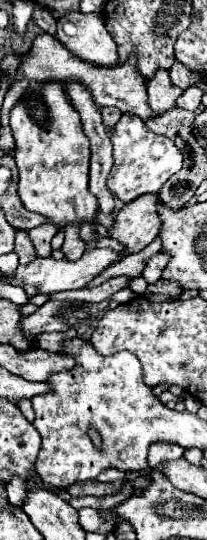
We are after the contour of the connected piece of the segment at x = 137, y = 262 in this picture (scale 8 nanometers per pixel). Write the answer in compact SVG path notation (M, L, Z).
M159 237L147 245L145 249L141 249L139 253L131 253L127 257L123 257L119 263L107 268L103 273L90 281L86 287L97 287L115 277L115 275L127 275L129 279L137 279L141 277L143 269L145 269L145 263L149 261L149 257L153 257L155 253L158 253L162 248L162 242Z

